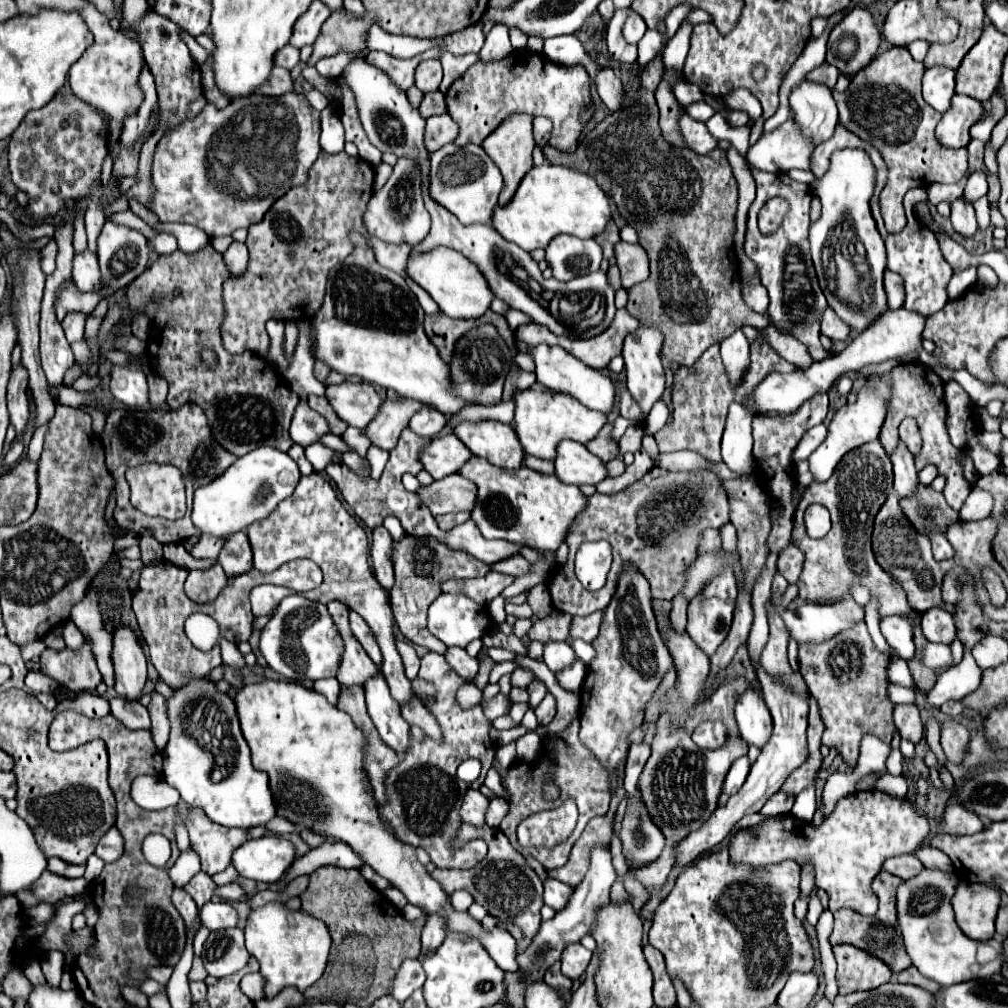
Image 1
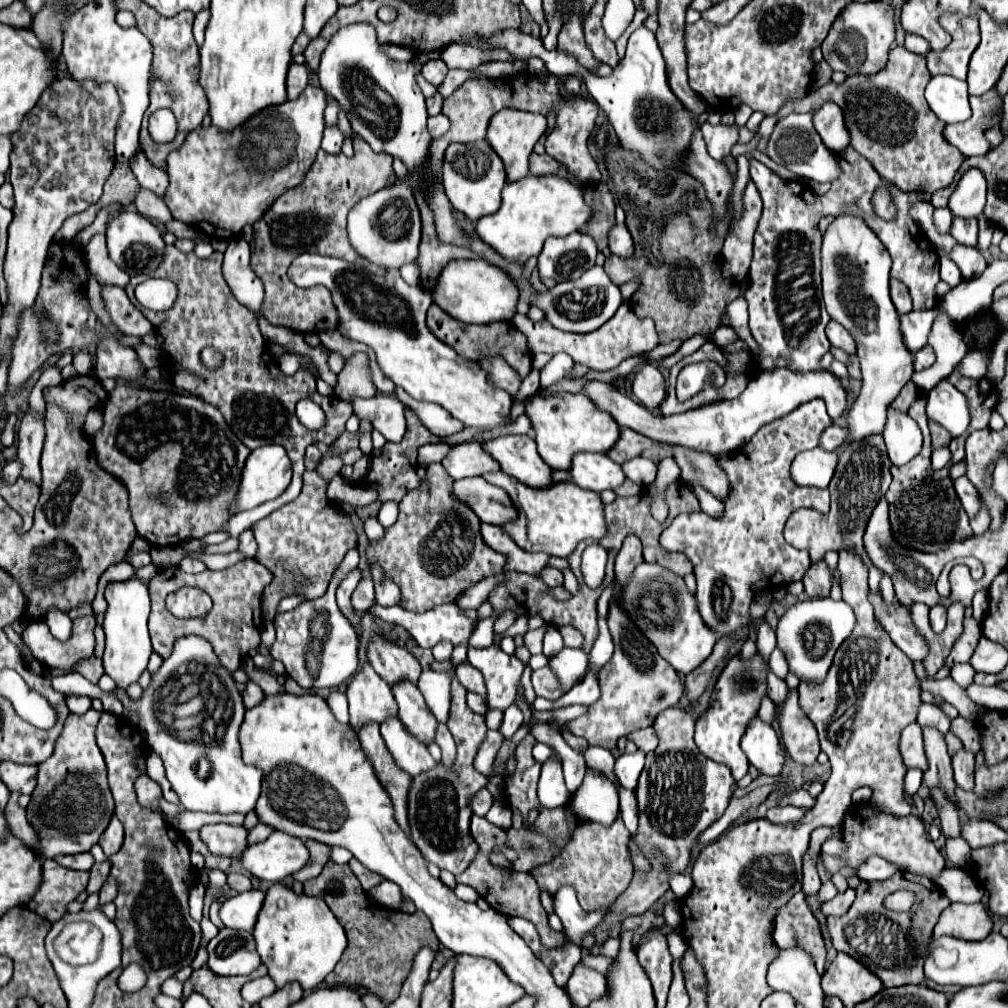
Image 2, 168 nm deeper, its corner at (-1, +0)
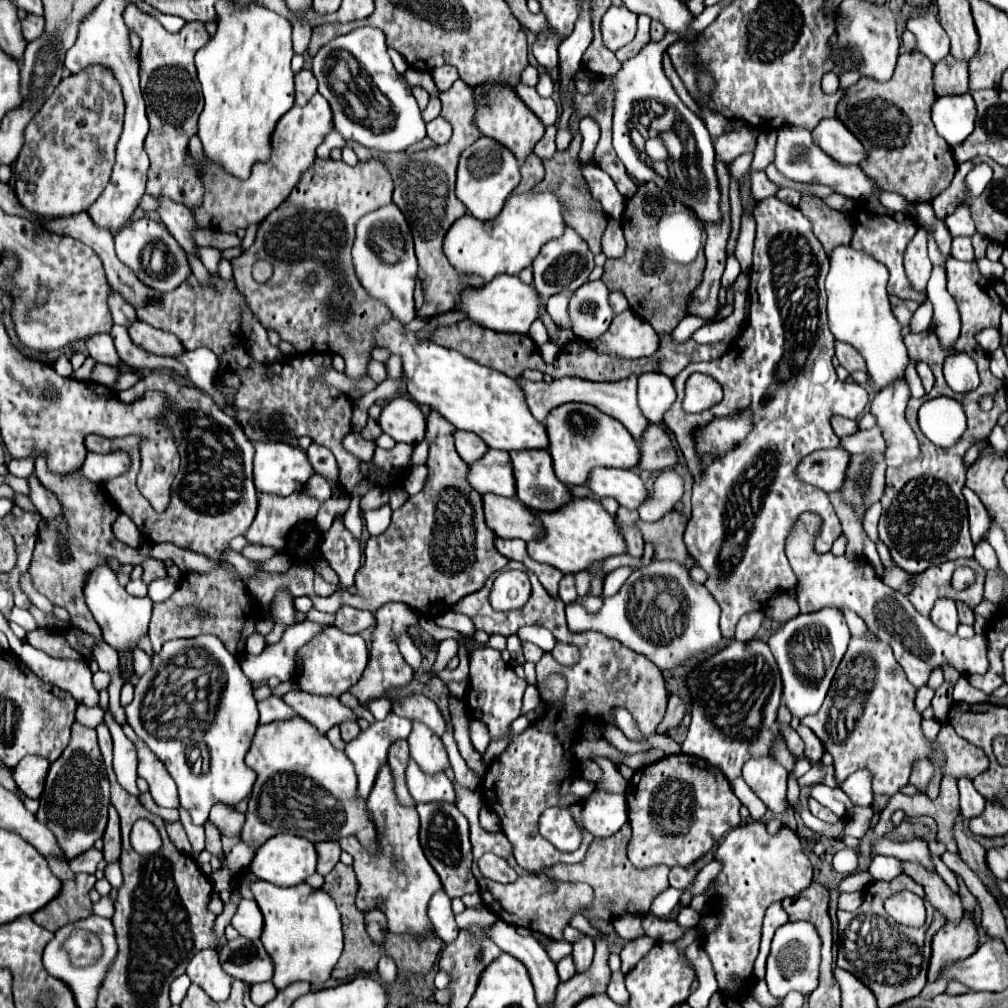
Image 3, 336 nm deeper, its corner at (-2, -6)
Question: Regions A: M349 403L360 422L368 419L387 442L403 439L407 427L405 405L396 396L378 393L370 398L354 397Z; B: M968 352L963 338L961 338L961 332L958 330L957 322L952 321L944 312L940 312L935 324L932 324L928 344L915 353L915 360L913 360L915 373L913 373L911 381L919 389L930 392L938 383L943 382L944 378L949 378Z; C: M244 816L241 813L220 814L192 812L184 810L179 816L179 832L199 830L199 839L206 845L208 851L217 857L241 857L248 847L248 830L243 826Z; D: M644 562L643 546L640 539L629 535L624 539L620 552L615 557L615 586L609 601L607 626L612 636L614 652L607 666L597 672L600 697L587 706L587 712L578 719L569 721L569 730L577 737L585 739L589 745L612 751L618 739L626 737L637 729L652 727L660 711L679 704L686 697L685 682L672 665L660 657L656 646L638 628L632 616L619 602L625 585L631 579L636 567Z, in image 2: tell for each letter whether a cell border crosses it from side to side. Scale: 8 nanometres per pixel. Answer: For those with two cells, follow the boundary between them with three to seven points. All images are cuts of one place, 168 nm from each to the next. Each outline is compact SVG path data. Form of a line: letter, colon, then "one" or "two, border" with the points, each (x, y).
A: one
B: two, border (928, 343), (933, 350), (934, 362), (926, 368), (915, 371)
C: two, border (242, 826), (217, 822), (204, 824), (198, 829)
D: one

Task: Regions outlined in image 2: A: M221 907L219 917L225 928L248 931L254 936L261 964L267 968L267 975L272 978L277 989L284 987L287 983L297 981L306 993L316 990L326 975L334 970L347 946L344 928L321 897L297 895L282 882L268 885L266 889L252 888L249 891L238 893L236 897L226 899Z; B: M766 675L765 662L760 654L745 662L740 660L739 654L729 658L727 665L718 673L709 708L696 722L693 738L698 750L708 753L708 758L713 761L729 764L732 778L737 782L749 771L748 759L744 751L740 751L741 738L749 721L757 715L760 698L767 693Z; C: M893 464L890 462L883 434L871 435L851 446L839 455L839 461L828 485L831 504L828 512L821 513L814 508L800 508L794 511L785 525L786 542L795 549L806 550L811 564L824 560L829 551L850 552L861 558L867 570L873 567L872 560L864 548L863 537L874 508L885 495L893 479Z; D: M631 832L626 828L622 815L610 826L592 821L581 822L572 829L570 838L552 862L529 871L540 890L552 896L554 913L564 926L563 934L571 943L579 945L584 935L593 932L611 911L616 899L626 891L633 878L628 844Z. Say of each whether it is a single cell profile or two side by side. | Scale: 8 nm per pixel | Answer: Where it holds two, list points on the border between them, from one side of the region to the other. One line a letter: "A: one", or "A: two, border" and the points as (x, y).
A: two, border (266, 889), (258, 911), (251, 932)
B: one
C: one
D: two, border (551, 895), (564, 884), (569, 884), (586, 911), (610, 906)

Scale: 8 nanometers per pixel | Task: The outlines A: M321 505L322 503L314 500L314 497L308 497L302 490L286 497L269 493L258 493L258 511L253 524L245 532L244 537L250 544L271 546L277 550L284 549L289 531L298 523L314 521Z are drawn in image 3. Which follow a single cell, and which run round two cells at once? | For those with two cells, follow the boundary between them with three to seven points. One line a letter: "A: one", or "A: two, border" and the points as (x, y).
A: one

